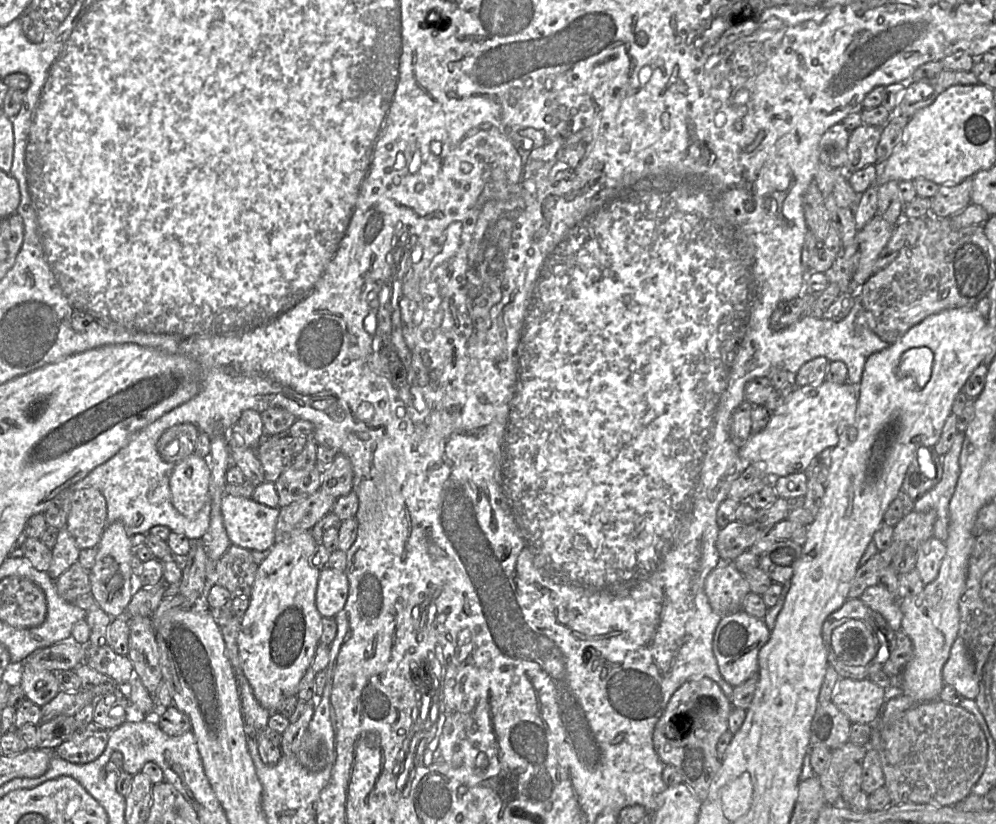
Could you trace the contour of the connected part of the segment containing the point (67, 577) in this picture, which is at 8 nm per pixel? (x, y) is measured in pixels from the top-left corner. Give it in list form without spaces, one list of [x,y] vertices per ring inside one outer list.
[[[73,564],[55,580],[56,590],[66,602],[74,603],[78,598],[91,594],[90,570]]]

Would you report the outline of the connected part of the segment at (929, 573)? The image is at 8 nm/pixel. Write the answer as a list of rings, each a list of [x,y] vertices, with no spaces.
[[[934,536],[918,547],[915,570],[918,571],[924,585],[936,579],[945,555],[945,542]]]

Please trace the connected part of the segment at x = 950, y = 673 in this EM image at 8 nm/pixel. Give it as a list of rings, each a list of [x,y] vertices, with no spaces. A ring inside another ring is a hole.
[[[957,637],[954,641],[942,669],[942,678],[945,685],[952,686],[965,699],[976,699],[979,682],[975,664],[962,638]]]

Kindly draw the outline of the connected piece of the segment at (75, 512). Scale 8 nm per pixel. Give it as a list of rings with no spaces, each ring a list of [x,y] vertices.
[[[96,488],[74,493],[70,500],[66,529],[80,550],[97,548],[107,526],[107,504]]]

